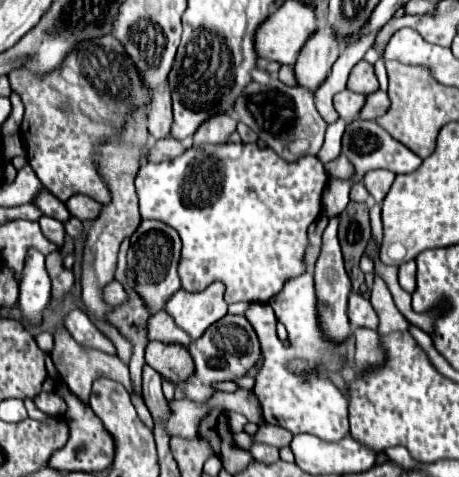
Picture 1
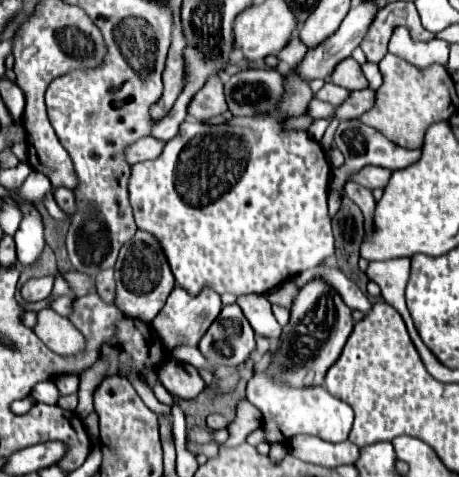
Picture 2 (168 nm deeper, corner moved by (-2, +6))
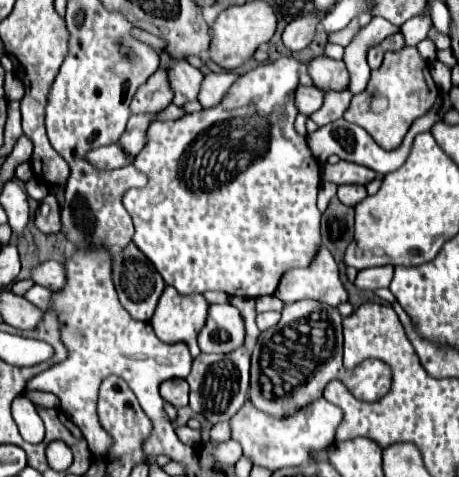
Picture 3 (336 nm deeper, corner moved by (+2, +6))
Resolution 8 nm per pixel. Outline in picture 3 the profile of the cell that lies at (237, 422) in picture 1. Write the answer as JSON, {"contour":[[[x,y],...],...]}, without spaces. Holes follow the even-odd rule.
{"contour":[[[166,286],[156,312],[150,320],[154,334],[164,344],[184,342],[190,348],[192,358],[200,354],[196,336],[202,330],[208,314],[208,302],[202,294],[178,294],[172,286]]]}

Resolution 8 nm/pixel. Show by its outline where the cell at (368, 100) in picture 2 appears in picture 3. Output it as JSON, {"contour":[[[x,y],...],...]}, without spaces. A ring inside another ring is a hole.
{"contour":[[[344,90],[344,92],[326,92],[322,108],[316,110],[314,114],[310,114],[310,118],[318,126],[324,126],[324,124],[328,124],[332,120],[338,120],[344,114],[344,110],[348,108],[350,100],[352,100],[352,94],[348,90]]]}

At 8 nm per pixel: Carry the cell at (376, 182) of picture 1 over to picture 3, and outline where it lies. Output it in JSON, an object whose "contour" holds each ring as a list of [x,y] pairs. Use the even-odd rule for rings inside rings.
{"contour":[[[340,160],[338,164],[322,164],[322,180],[334,182],[334,184],[368,184],[374,180],[376,174],[368,170],[366,166],[352,164],[346,160]]]}

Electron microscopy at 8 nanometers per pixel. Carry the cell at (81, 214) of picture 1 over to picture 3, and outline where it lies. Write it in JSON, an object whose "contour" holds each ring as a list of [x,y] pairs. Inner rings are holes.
{"contour":[[[48,194],[40,202],[40,206],[36,210],[36,216],[34,216],[34,224],[44,234],[56,234],[56,232],[60,232],[60,226],[62,226],[60,224],[60,206],[54,200],[52,194]]]}

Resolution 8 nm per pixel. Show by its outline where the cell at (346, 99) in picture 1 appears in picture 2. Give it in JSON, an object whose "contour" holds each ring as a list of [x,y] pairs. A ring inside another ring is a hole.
{"contour":[[[326,82],[326,84],[320,88],[320,92],[316,94],[316,98],[324,100],[324,102],[330,102],[330,104],[334,104],[334,106],[344,104],[348,96],[350,96],[350,90],[342,88],[342,86],[336,86],[336,84],[332,84],[332,82]]]}

